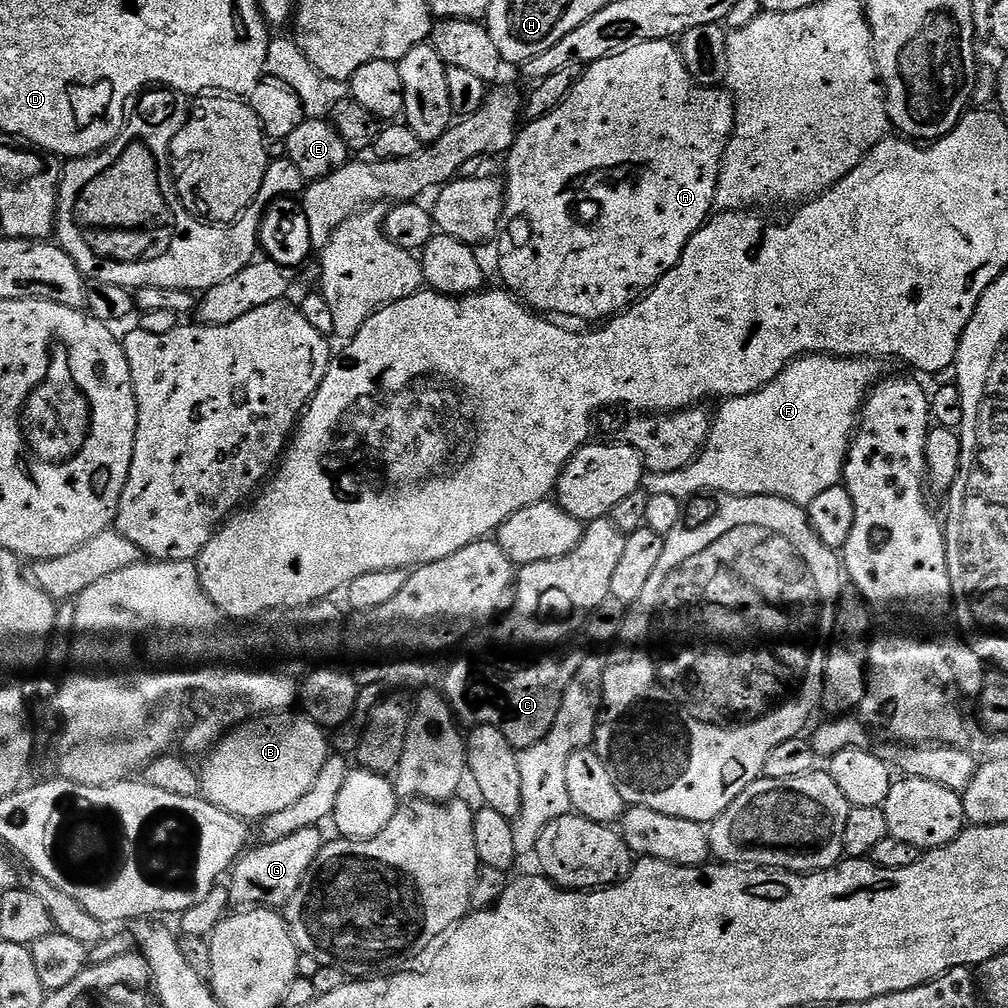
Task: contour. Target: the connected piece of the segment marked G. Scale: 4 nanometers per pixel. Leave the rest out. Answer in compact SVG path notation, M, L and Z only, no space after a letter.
M319 827L306 828L278 842L261 843L260 848L249 847L230 869L232 884L228 888L229 901L236 906L283 909L290 898L298 894L298 886L302 886L306 870L310 870L314 858L318 858L322 843L320 831Z

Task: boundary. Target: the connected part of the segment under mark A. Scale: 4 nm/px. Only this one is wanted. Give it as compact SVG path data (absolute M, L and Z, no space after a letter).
M655 40L655 41L654 41L654 42L642 42L642 46L634 46L634 47L632 47L632 49L631 49L631 50L626 50L626 51L624 51L624 53L622 53L622 54L614 54L614 58L602 58L602 59L601 59L601 60L599 60L599 61L598 61L598 62L594 62L594 63L593 63L593 64L589 64L589 65L587 65L587 67L585 67L585 68L584 68L584 69L583 69L583 72L582 72L582 75L581 75L581 78L580 78L580 81L578 81L578 83L577 83L577 84L575 84L575 85L574 85L574 87L572 87L572 93L570 93L570 95L568 95L568 97L567 97L567 98L566 98L566 99L564 99L564 101L563 101L563 102L561 102L561 104L559 104L559 105L558 105L558 106L557 106L557 107L556 107L556 108L555 108L555 110L554 110L554 111L552 111L552 112L551 112L551 113L550 113L550 114L546 114L546 115L545 115L545 116L543 116L543 117L542 117L542 118L538 118L538 119L537 119L537 120L534 120L534 119L529 119L529 120L528 120L528 121L527 121L527 123L525 123L525 124L524 124L524 125L523 125L523 127L521 127L521 128L520 128L520 129L519 129L519 131L517 131L517 133L516 133L516 141L514 141L514 142L513 142L513 143L512 143L512 146L511 146L511 148L509 148L509 149L508 149L508 151L507 151L507 153L506 153L506 159L508 159L508 180L507 180L507 179L506 179L506 191L505 191L505 194L504 194L504 219L503 219L503 221L502 221L502 223L501 223L501 225L500 225L500 227L499 227L499 229L498 229L498 241L499 241L499 240L500 240L500 276L501 276L501 278L502 278L502 279L504 279L504 281L502 281L502 284L503 284L503 287L504 287L504 288L505 288L505 289L507 289L507 291L509 291L509 292L511 292L511 293L513 293L513 294L515 294L515 295L516 295L516 296L517 296L517 297L519 297L519 299L520 299L520 300L521 300L521 301L523 301L523 303L525 303L525 304L527 304L527 305L528 305L528 307L529 307L529 308L531 308L531 309L533 309L533 310L535 310L535 311L536 311L536 312L537 312L537 313L540 313L540 314L552 314L552 313L548 313L548 312L557 312L557 314L558 314L558 315L560 315L560 316L573 316L573 318L574 318L574 319L576 319L576 320L600 320L600 321L596 321L596 322L604 322L604 321L607 321L607 320L608 320L608 319L609 319L609 318L611 318L611 317L613 317L613 316L615 316L615 315L617 315L617 314L619 314L619 313L621 313L621 312L623 312L623 311L625 311L625 309L627 309L627 308L628 308L628 307L629 307L629 305L631 305L631 304L632 304L632 303L633 303L633 301L635 301L635 300L636 300L636 299L637 299L637 297L639 297L639 296L640 296L640 295L641 295L641 294L644 294L644 293L647 293L647 291L648 291L648 289L650 289L650 288L652 288L652 287L653 287L653 286L655 286L655 285L656 285L656 283L657 283L657 282L658 282L658 281L659 281L659 280L660 280L660 279L662 279L662 278L663 278L663 277L664 277L664 275L665 275L665 274L666 274L666 273L667 273L667 272L668 272L668 271L669 271L669 270L671 270L671 268L672 268L672 267L673 267L673 266L674 266L674 265L675 265L675 264L677 264L677 262L678 262L678 261L679 261L679 260L680 260L680 259L681 259L681 258L682 258L682 254L683 254L683 253L684 253L684 251L685 251L685 250L686 250L686 246L687 246L687 245L688 245L688 243L689 243L689 242L690 242L690 238L691 238L691 237L692 237L692 235L693 235L693 234L695 234L695 232L696 232L696 231L697 231L697 230L699 230L699 228L703 228L703 227L704 227L704 225L705 225L705 224L707 224L707 223L708 223L708 221L709 221L709 219L710 219L710 217L711 217L711 216L712 216L712 215L713 215L713 212L714 212L714 205L715 205L715 202L716 202L716 187L717 187L717 186L718 186L718 178L719 178L719 177L720 177L720 167L721 167L721 166L722 166L722 158L723 158L723 157L724 157L724 151L725 151L725 150L726 150L726 146L727 146L727 145L728 145L728 142L729 142L729 140L731 140L731 138L732 138L732 131L734 131L734 130L735 130L735 129L736 129L736 101L735 101L735 100L733 100L733 98L732 98L732 94L731 94L731 92L729 92L729 91L727 91L727 90L725 90L725 89L724 89L724 88L723 88L723 87L720 87L720 86L709 86L709 85L707 85L707 84L699 84L699 83L698 83L698 81L697 81L697 80L696 80L696 79L695 79L695 78L693 78L693 76L692 76L692 75L691 75L691 74L690 74L690 70L689 70L689 69L688 69L688 67L687 67L687 66L686 66L686 62L685 62L685 61L684 61L684 59L683 59L683 58L682 58L682 54L681 54L681 53L680 53L680 49L679 49L679 47L677 47L677 45L676 45L676 44L675 44L675 43L673 43L673 41L672 41L672 40Z

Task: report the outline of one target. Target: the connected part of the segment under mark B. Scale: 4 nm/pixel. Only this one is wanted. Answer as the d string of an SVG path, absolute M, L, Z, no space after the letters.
M296 710L264 714L237 732L229 731L199 769L203 799L249 822L289 809L310 790L326 765L330 740L324 735L324 728Z

